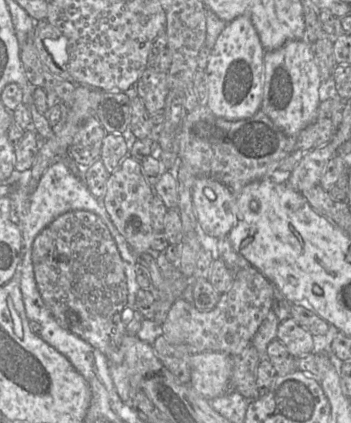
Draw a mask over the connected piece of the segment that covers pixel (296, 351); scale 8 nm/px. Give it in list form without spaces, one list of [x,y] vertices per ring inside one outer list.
[[[292,317],[279,323],[276,339],[280,340],[295,358],[314,352],[318,343],[317,339]]]

